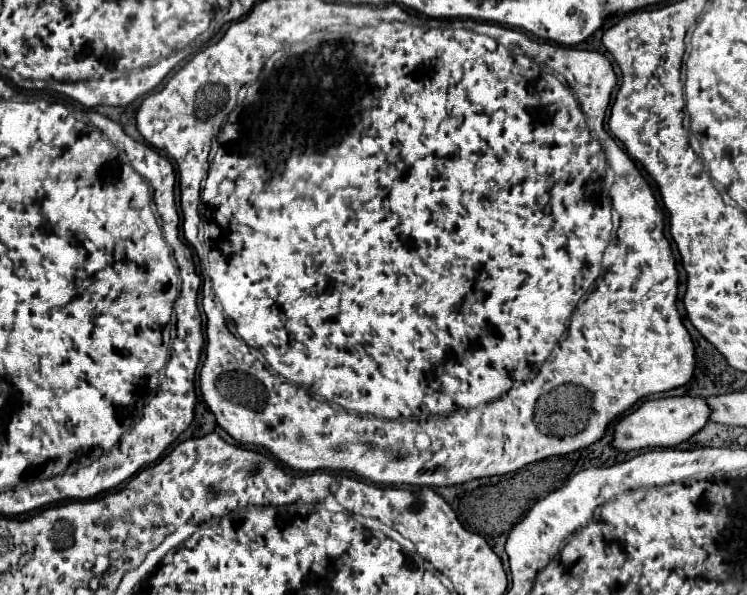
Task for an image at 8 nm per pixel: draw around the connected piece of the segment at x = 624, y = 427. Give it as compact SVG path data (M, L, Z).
M664 397L652 399L640 405L636 411L626 415L614 433L612 445L620 451L634 451L644 447L674 447L698 433L708 423L708 403L704 397Z

